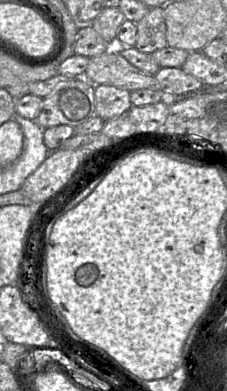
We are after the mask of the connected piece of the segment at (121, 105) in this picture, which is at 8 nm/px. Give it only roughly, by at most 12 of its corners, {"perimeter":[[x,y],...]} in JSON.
{"perimeter":[[95,85],[95,114],[107,121],[128,113],[130,92]]}

